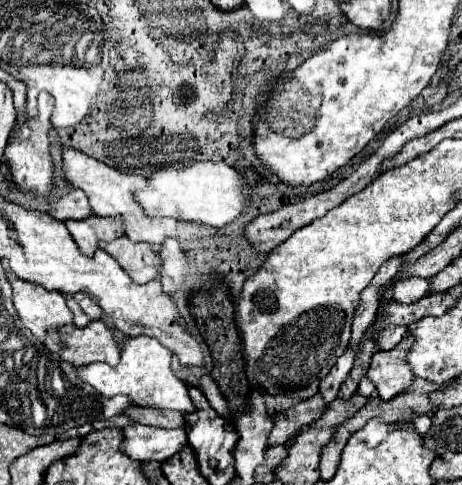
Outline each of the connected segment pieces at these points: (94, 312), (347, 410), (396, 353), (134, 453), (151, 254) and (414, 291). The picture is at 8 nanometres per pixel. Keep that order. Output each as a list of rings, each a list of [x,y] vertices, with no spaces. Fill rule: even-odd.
[[[77,294],[75,300],[77,300],[77,304],[83,308],[83,312],[85,312],[91,320],[99,320],[99,318],[101,318],[101,312],[103,312],[103,310],[99,310],[99,306],[97,306],[91,298],[87,298],[87,294]]]
[[[353,394],[349,400],[343,400],[343,398],[337,398],[337,400],[333,400],[329,406],[327,406],[327,410],[325,410],[325,414],[313,424],[313,426],[341,426],[347,418],[351,418],[359,408],[363,408],[365,404],[369,402],[369,398],[367,396],[361,396],[361,394]]]
[[[407,336],[393,350],[377,352],[373,356],[367,376],[375,382],[375,388],[383,400],[395,398],[413,384],[415,374],[411,374],[411,368],[407,366],[407,350],[411,350],[413,344],[415,338]]]
[[[127,426],[123,428],[123,452],[141,462],[165,462],[185,448],[187,434],[183,428],[157,428],[157,426]]]
[[[121,236],[113,242],[99,242],[99,248],[111,254],[139,284],[155,280],[161,274],[161,258],[151,244],[133,242],[127,236]]]
[[[405,278],[397,282],[393,290],[393,300],[401,304],[413,304],[431,292],[429,286],[431,286],[431,278]]]

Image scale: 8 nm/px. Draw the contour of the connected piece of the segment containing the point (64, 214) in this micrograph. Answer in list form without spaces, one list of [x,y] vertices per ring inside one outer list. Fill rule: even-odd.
[[[73,190],[71,194],[59,198],[57,202],[51,202],[49,212],[57,220],[83,220],[83,218],[95,214],[91,210],[91,206],[87,202],[87,194],[83,194],[83,190]]]

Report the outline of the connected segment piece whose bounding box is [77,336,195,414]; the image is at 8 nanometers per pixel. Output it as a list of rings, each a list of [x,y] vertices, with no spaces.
[[[133,336],[127,338],[121,348],[121,360],[117,366],[107,364],[89,364],[77,368],[79,378],[85,384],[91,384],[99,394],[111,398],[117,394],[127,394],[137,406],[151,406],[151,408],[169,408],[181,412],[193,412],[195,406],[189,398],[189,388],[183,384],[175,372],[171,370],[171,350],[167,350],[161,342],[149,336]]]

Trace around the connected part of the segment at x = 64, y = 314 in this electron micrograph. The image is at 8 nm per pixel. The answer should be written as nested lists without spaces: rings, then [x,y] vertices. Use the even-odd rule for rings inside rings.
[[[5,268],[5,274],[13,288],[15,310],[23,320],[23,324],[31,330],[31,334],[39,342],[45,342],[47,330],[51,330],[53,326],[63,326],[73,322],[73,314],[67,308],[61,292],[45,290],[35,282],[21,280],[9,268]]]

